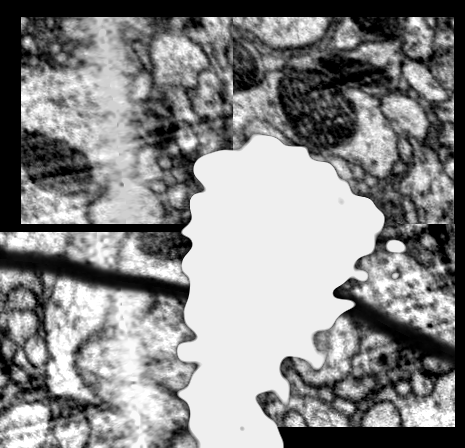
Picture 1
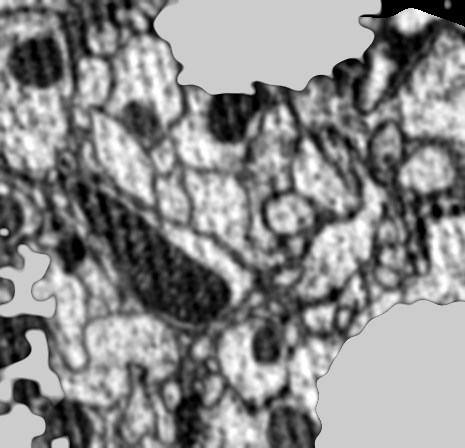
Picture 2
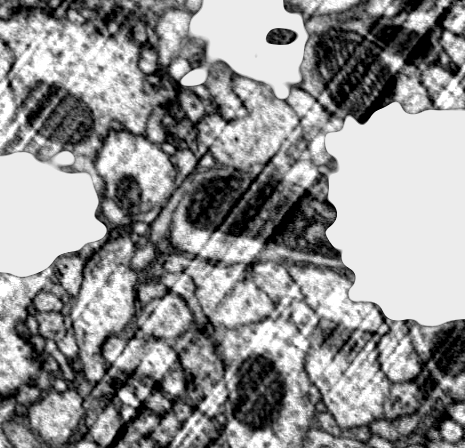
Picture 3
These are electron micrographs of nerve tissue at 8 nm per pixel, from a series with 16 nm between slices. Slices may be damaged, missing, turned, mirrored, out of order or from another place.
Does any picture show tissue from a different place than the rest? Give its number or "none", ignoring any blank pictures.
none

